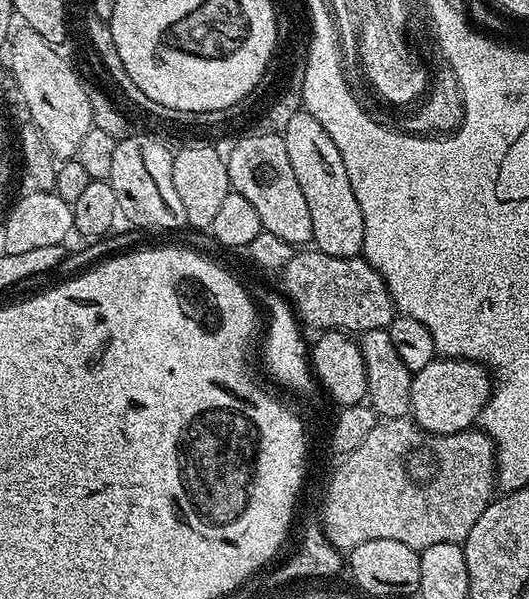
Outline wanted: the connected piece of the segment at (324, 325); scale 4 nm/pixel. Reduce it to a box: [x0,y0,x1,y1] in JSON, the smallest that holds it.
[280,248,396,332]

